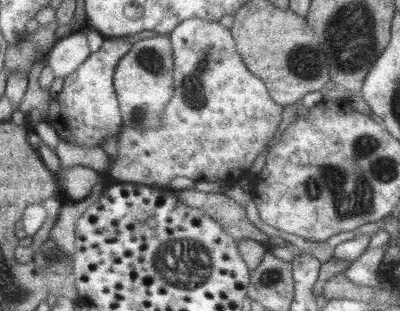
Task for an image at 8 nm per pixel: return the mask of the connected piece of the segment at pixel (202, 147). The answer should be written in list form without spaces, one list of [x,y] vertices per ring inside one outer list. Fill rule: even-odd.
[[[192,18],[177,25],[177,28],[167,36],[171,41],[173,55],[175,57],[173,99],[171,99],[171,103],[168,103],[164,115],[162,115],[162,119],[159,120],[161,126],[151,128],[149,131],[122,127],[121,133],[117,136],[119,151],[117,156],[111,157],[110,169],[107,172],[119,182],[138,183],[160,188],[169,188],[169,181],[174,177],[188,177],[197,182],[221,180],[227,183],[235,183],[235,181],[247,177],[247,171],[252,166],[255,158],[266,148],[267,144],[273,141],[275,129],[278,129],[277,125],[281,125],[281,113],[284,106],[275,103],[275,101],[269,97],[265,83],[263,83],[259,77],[255,77],[253,73],[249,72],[239,53],[237,53],[236,44],[231,31],[227,29],[227,27],[223,27],[223,25],[219,25],[219,22]]]

